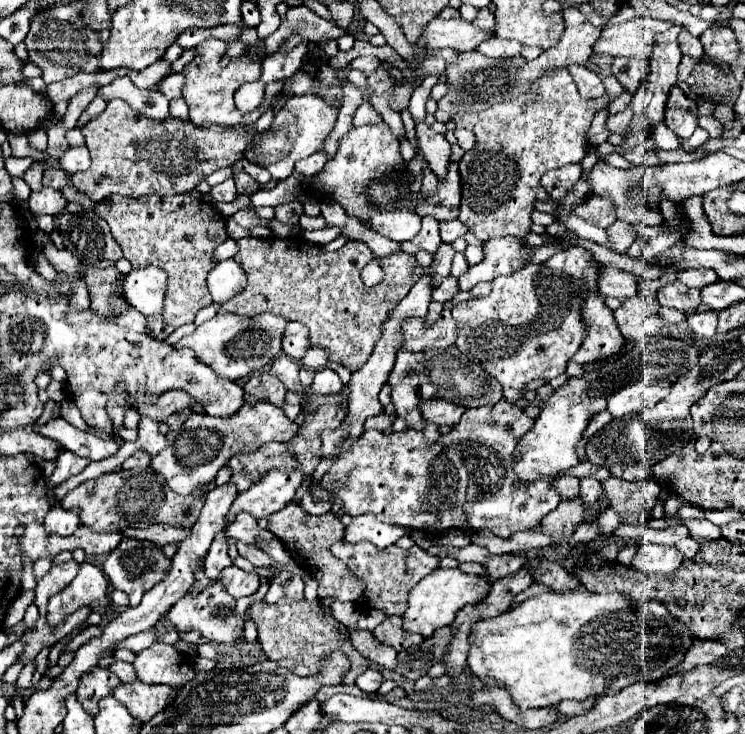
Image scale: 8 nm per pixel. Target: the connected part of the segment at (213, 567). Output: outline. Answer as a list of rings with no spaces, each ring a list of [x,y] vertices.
[[[221,530],[215,534],[215,540],[213,540],[209,554],[205,558],[205,574],[209,578],[217,578],[217,570],[223,570],[225,566],[233,564],[233,560],[227,554],[227,548],[229,548],[227,546],[227,534],[225,534],[225,530]]]

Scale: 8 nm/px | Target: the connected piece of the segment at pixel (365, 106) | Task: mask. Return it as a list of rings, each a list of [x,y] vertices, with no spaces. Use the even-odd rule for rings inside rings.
[[[365,100],[359,108],[357,108],[357,112],[355,112],[355,118],[353,118],[353,124],[355,126],[365,126],[365,124],[379,124],[383,118],[381,118],[381,114]]]

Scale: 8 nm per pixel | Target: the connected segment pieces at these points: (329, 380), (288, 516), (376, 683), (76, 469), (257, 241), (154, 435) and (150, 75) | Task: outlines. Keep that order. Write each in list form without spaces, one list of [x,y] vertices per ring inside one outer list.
[[[323,368],[323,370],[315,372],[315,380],[311,384],[313,394],[339,394],[341,388],[343,388],[343,382],[339,380],[339,376],[333,370]]]
[[[291,500],[291,504],[287,504],[279,514],[269,516],[269,526],[267,526],[287,548],[287,552],[291,554],[291,558],[301,566],[301,568],[309,568],[307,572],[311,572],[317,582],[319,582],[319,598],[327,598],[327,596],[335,596],[337,600],[349,600],[349,602],[357,602],[357,598],[363,594],[365,584],[363,580],[355,578],[353,572],[331,554],[331,546],[339,540],[343,540],[343,532],[345,526],[343,522],[337,518],[335,512],[327,512],[321,516],[311,516],[305,514],[305,510],[299,506],[299,502]]]
[[[369,668],[365,674],[361,674],[361,676],[357,678],[357,682],[355,682],[355,684],[357,684],[363,692],[373,694],[373,692],[377,692],[377,690],[379,690],[381,682],[383,682],[381,672],[379,672],[379,670],[375,670],[375,668]]]
[[[63,450],[61,456],[57,458],[57,468],[55,468],[53,476],[51,476],[51,478],[53,478],[53,484],[57,486],[57,484],[61,484],[63,480],[67,480],[69,476],[79,474],[89,462],[91,462],[89,458],[81,458],[81,456],[77,456],[77,454],[73,454],[73,452]]]
[[[249,236],[249,238],[237,240],[237,244],[239,244],[239,252],[237,252],[235,260],[247,274],[247,286],[233,300],[221,304],[221,310],[241,314],[241,316],[257,316],[261,312],[273,312],[273,314],[285,316],[287,320],[297,320],[309,328],[311,346],[329,350],[331,352],[329,360],[343,364],[351,372],[355,372],[357,368],[361,368],[361,364],[365,364],[365,360],[369,360],[369,356],[373,352],[373,344],[377,342],[377,336],[381,336],[381,324],[383,324],[385,316],[389,316],[389,312],[409,294],[413,284],[423,274],[423,268],[419,268],[415,256],[397,250],[391,256],[385,256],[379,260],[381,268],[387,272],[385,280],[379,286],[367,288],[361,282],[359,274],[361,274],[363,266],[375,258],[375,254],[371,252],[371,248],[367,244],[363,244],[359,240],[349,240],[337,252],[325,252],[321,246],[317,248],[317,244],[311,244],[307,240],[301,240],[301,248],[299,248],[297,240],[293,240],[293,238],[263,240],[263,238]]]
[[[147,416],[141,418],[137,432],[139,432],[139,436],[137,436],[137,446],[139,446],[141,450],[149,452],[151,456],[159,454],[159,452],[165,448],[165,444],[167,444],[165,436],[159,434],[159,430],[157,430],[157,422],[151,420],[151,418],[147,418]]]
[[[159,60],[157,64],[151,64],[149,68],[143,68],[139,72],[121,68],[117,70],[117,76],[129,76],[131,82],[137,84],[137,88],[155,88],[169,74],[169,68],[171,68],[171,62]]]

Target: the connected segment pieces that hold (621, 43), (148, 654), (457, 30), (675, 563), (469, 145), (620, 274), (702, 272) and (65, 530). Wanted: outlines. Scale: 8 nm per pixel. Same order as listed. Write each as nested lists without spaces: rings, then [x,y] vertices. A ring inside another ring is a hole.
[[[649,16],[633,18],[623,24],[613,24],[601,32],[593,53],[649,60],[655,36],[667,32],[671,26],[673,22],[655,20]]]
[[[153,644],[137,654],[133,666],[139,680],[145,684],[167,684],[181,688],[195,676],[185,656],[171,644]]]
[[[437,16],[421,30],[419,44],[427,48],[453,48],[457,52],[469,52],[489,38],[489,32],[475,28],[471,22],[463,18],[445,20]]]
[[[643,542],[633,560],[633,566],[643,572],[669,574],[677,570],[681,562],[683,562],[683,552],[679,552],[675,546],[659,546],[659,544]]]
[[[457,128],[457,130],[455,130],[455,136],[457,136],[457,144],[459,144],[463,150],[473,150],[473,148],[475,148],[475,136],[473,136],[469,130]]]
[[[603,268],[603,274],[597,280],[597,290],[601,296],[633,298],[639,290],[639,278],[617,268]]]
[[[693,268],[693,270],[685,270],[681,274],[677,274],[677,280],[683,282],[689,288],[705,288],[709,284],[713,284],[717,280],[715,270],[711,268]]]
[[[59,502],[49,510],[49,514],[45,516],[45,526],[51,532],[57,532],[61,536],[69,536],[77,526],[81,524],[79,520],[79,510],[65,510]]]

